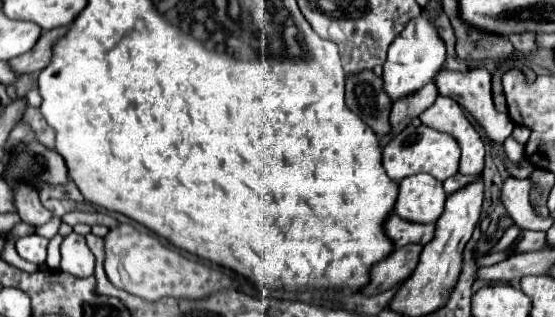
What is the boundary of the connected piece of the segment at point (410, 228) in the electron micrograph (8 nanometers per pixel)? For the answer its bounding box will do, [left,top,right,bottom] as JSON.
[385,215,435,247]

